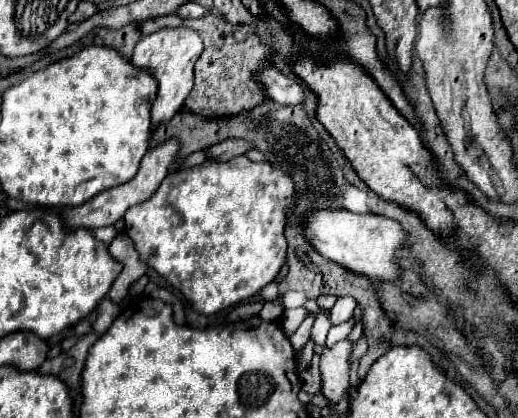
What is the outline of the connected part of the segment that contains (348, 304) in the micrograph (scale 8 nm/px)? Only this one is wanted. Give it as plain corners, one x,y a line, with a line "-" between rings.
339,297
337,303
331,309
331,323
333,325
345,323
353,315
353,309
355,309
355,299
353,297

